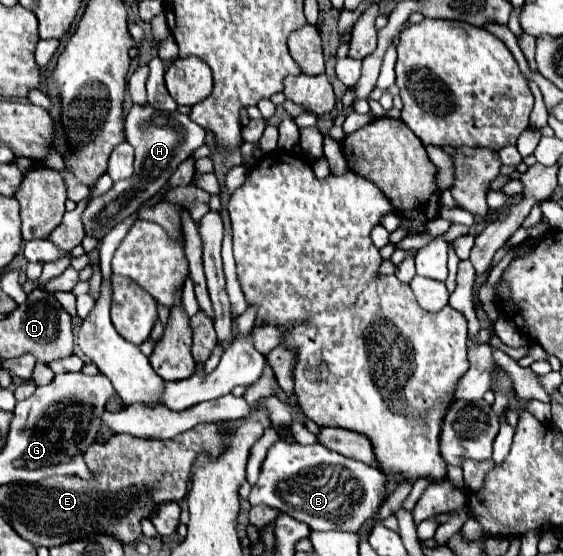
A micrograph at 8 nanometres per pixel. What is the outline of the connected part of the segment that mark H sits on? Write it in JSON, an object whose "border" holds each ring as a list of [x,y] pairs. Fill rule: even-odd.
{"border":[[[133,106],[125,116],[125,134],[127,142],[135,148],[135,172],[127,180],[119,180],[113,188],[91,200],[83,212],[85,232],[97,236],[99,240],[121,220],[139,210],[147,200],[151,200],[161,188],[167,186],[167,180],[177,170],[177,166],[187,160],[199,146],[205,144],[205,130],[195,124],[189,116],[179,112],[161,112],[151,106]],[[171,122],[177,126],[173,128]]]}

